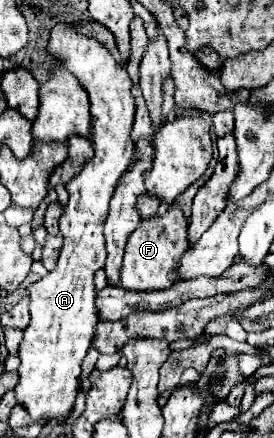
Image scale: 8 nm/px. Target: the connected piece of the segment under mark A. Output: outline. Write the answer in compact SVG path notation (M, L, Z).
M58 23L52 29L48 53L60 59L60 65L76 75L76 79L84 85L84 89L90 95L90 114L92 117L92 135L90 143L94 147L94 157L82 167L82 171L66 183L66 189L70 193L70 201L64 209L64 215L60 217L60 233L64 235L64 245L58 257L56 267L36 281L30 287L30 325L24 331L24 339L20 343L20 381L16 385L16 399L32 419L52 419L52 417L66 417L72 407L74 399L80 389L80 365L92 345L94 329L98 323L98 309L96 309L96 289L94 289L94 273L104 267L106 261L106 241L104 241L104 221L108 215L108 203L112 199L114 187L122 173L128 169L132 155L134 155L134 141L130 137L132 123L134 123L134 97L130 93L132 81L122 65L116 65L114 57L96 41L90 37L84 37L76 33L70 25Z

